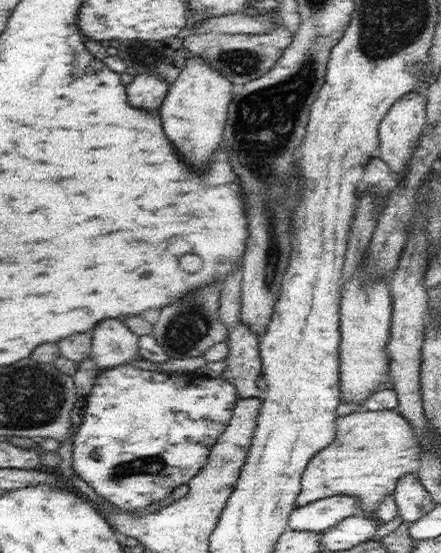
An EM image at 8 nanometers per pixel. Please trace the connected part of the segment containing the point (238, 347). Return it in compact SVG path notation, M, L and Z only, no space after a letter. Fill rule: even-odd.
M239 319L239 324L229 330L227 346L228 361L221 377L235 385L238 396L261 397L263 391L256 384L263 369L259 354L259 339L243 319Z

